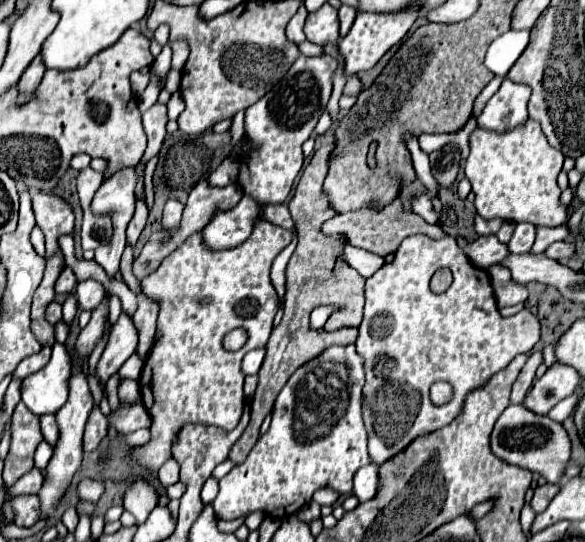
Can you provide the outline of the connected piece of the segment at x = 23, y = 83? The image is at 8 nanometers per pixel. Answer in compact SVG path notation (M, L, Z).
M36 55L32 65L28 65L26 71L22 73L22 77L18 81L18 91L20 93L34 93L42 81L44 73L46 73L46 65L42 65L42 57Z

